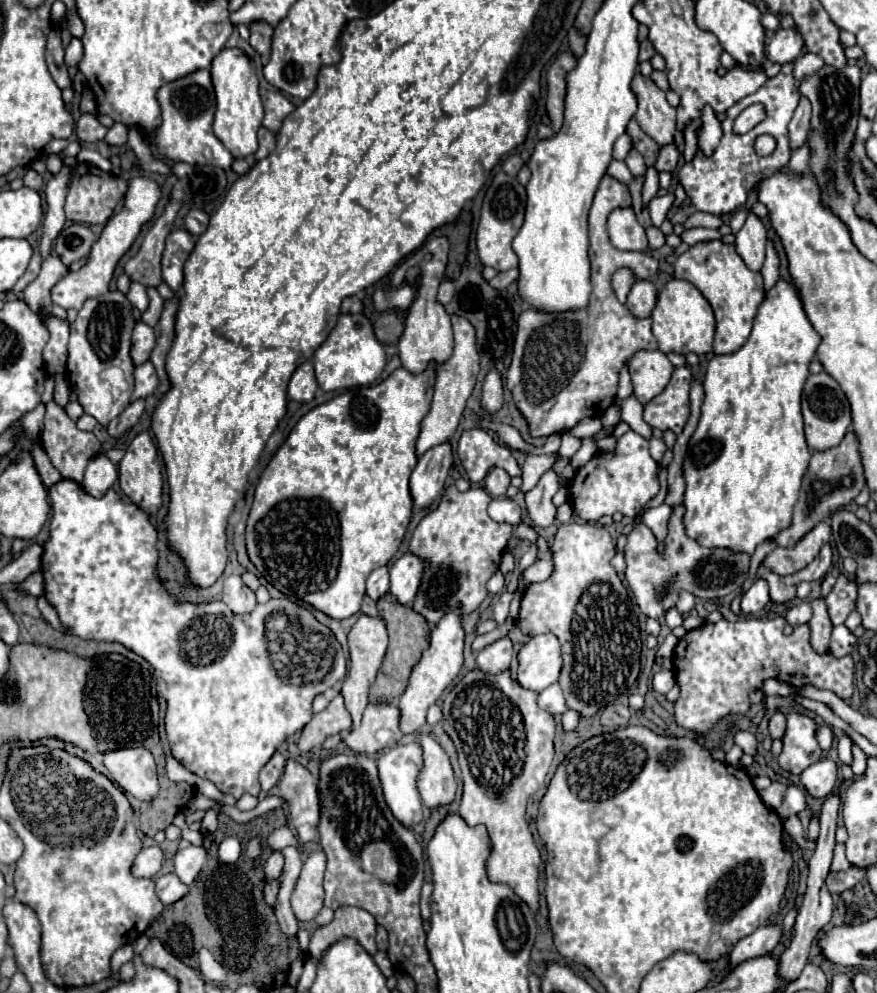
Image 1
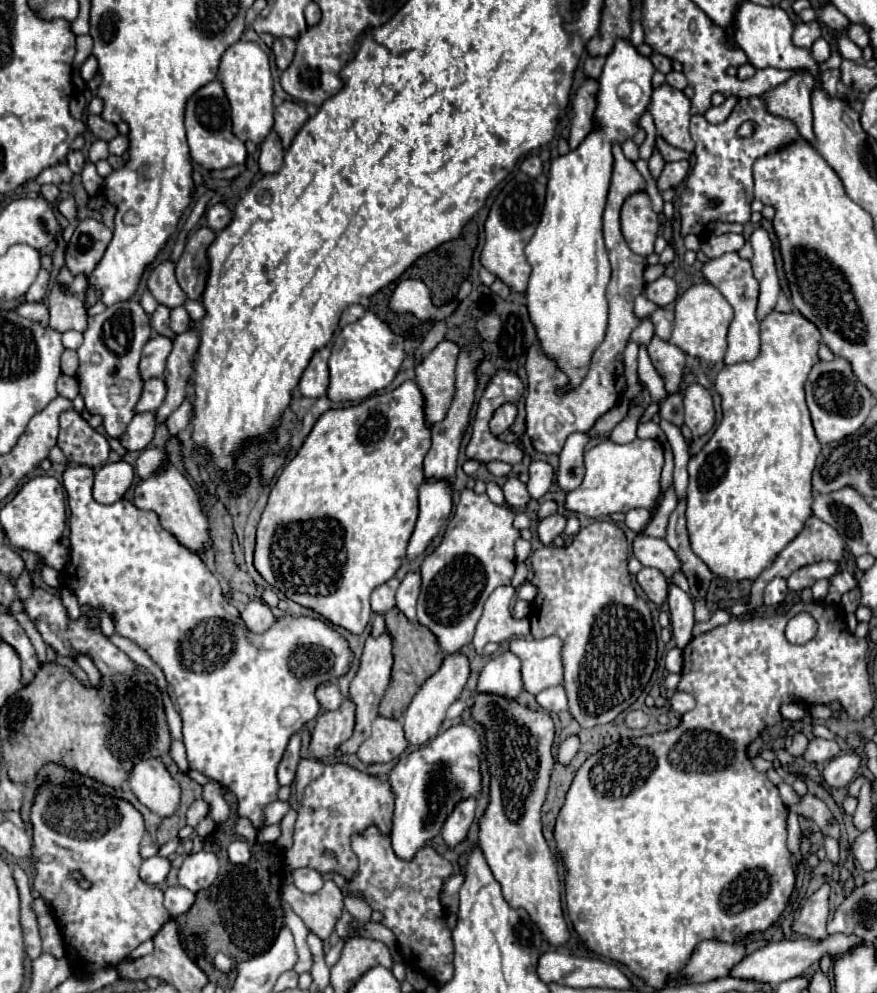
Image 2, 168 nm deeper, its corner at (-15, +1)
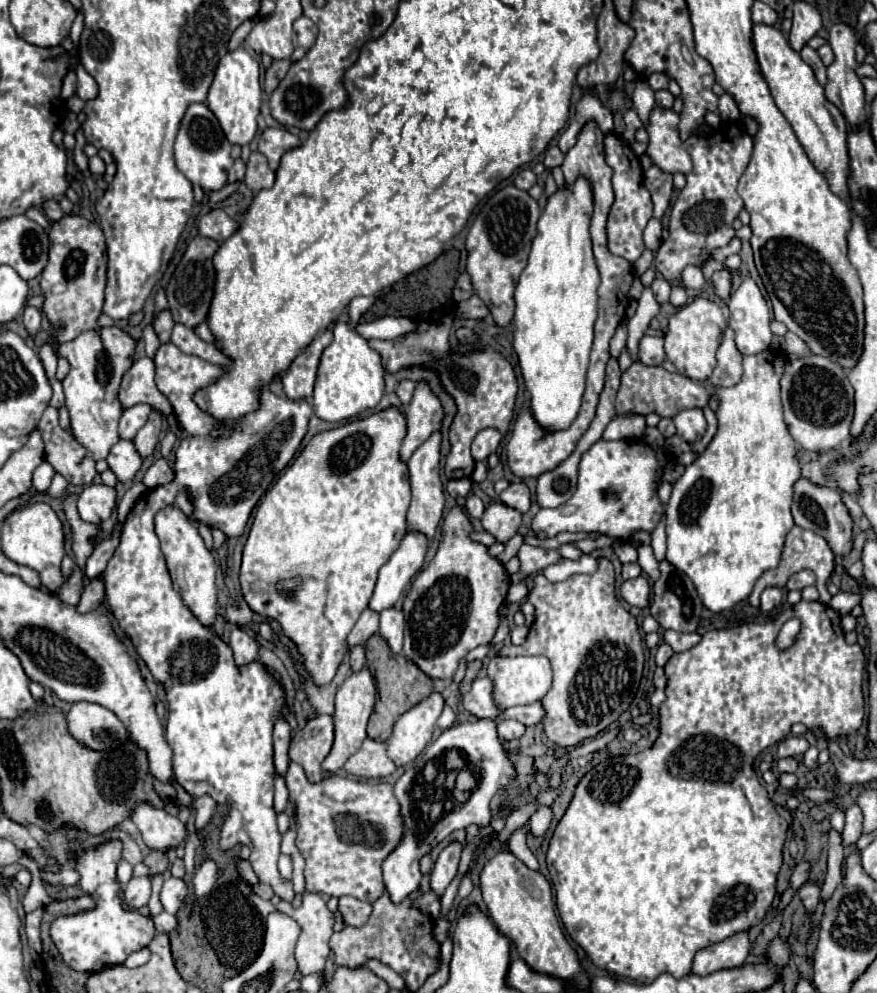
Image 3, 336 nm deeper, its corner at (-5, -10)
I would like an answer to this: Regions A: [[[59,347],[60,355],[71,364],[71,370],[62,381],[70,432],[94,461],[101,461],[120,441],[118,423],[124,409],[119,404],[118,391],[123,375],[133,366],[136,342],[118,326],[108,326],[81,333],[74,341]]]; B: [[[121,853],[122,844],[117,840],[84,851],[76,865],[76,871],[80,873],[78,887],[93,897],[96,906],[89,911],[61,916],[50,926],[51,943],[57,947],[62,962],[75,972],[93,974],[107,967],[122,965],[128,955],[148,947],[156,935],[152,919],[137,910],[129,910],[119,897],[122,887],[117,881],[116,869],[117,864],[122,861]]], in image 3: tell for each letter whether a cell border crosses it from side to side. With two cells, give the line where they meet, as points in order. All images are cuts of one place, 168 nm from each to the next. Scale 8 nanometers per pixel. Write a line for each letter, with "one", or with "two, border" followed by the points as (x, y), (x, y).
A: one
B: one

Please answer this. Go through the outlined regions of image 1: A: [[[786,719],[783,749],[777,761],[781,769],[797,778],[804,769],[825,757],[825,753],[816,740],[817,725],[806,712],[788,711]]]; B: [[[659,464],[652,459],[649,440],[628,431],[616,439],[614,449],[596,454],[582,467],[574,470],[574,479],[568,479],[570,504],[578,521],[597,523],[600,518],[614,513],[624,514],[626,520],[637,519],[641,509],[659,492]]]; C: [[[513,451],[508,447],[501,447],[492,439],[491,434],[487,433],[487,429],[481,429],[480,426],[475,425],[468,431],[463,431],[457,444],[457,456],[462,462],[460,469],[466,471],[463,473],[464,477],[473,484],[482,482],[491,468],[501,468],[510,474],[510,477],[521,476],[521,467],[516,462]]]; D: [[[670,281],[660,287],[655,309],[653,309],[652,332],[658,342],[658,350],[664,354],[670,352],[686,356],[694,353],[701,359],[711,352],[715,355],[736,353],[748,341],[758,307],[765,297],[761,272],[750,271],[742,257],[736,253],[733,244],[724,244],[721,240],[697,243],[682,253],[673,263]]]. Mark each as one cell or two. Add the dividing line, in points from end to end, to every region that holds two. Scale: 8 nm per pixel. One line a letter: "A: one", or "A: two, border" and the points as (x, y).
A: one
B: one
C: one
D: two, border (671, 277), (688, 280), (711, 307), (715, 321), (712, 340), (713, 351)

